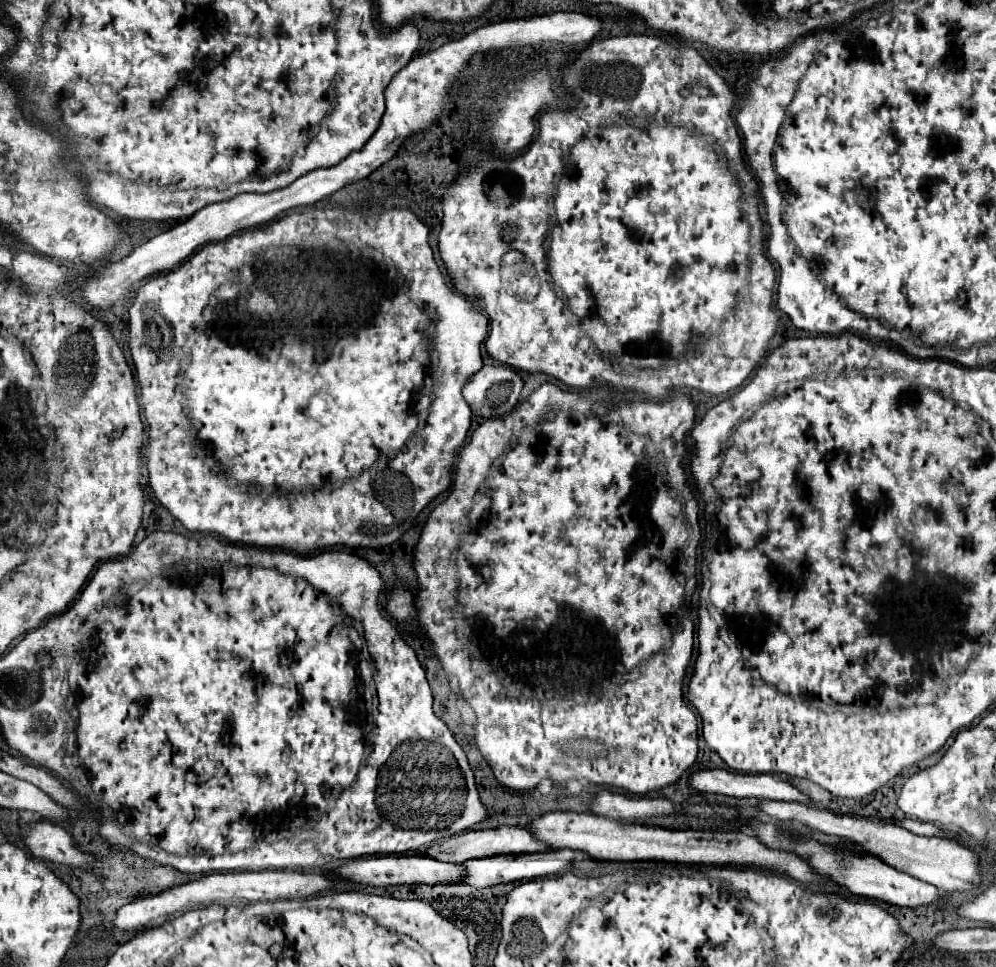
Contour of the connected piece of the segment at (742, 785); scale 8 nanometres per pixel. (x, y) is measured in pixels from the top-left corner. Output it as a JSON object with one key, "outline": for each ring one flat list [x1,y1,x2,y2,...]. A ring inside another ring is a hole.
{"outline":[[700,770,690,774,690,786,698,792,724,794,732,798,758,798,758,800,786,800,814,806,798,788,770,774,738,774,728,770]]}

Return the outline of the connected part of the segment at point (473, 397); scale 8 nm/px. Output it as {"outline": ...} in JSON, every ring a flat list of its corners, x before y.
{"outline":[[484,366,468,384,464,384,462,394,478,418,498,418,518,404,522,390,522,378,508,366]]}

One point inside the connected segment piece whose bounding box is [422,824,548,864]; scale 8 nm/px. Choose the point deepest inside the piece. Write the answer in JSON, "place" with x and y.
{"place":[504,839]}

